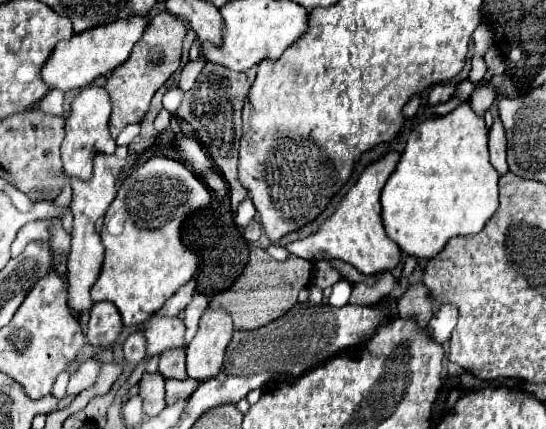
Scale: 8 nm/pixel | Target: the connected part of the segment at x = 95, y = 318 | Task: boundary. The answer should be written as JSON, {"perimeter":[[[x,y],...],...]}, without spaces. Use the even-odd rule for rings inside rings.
{"perimeter":[[[93,303],[87,323],[87,343],[99,349],[109,349],[121,335],[123,321],[113,303]]]}

